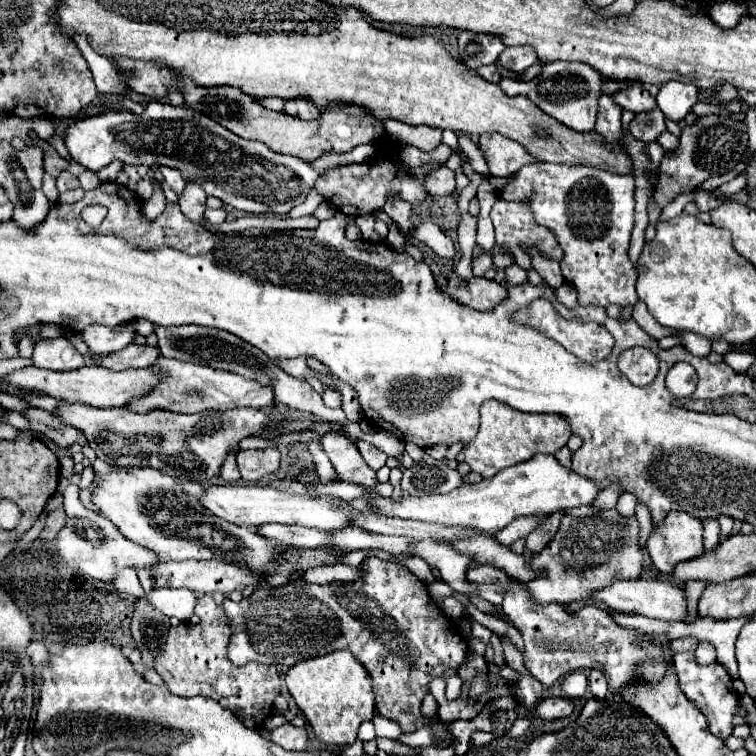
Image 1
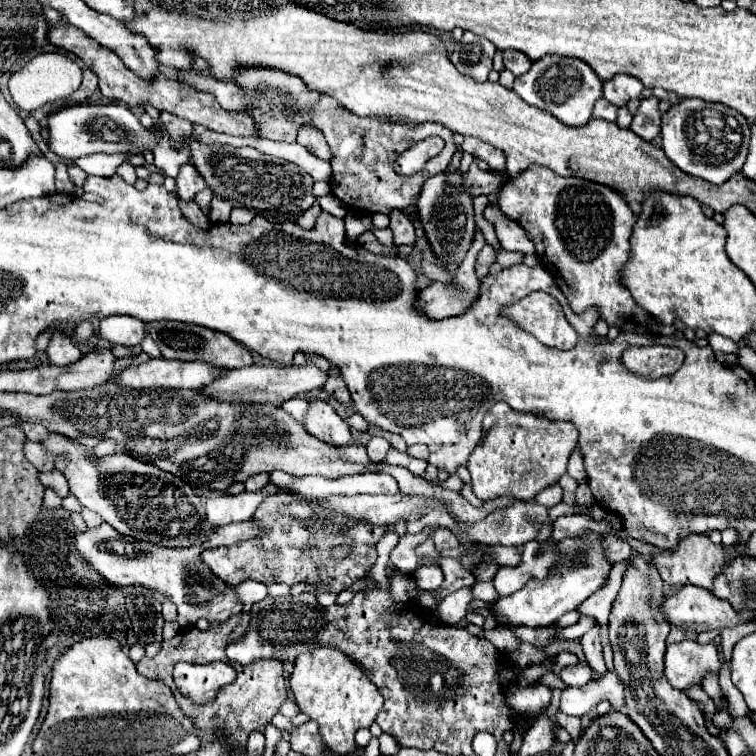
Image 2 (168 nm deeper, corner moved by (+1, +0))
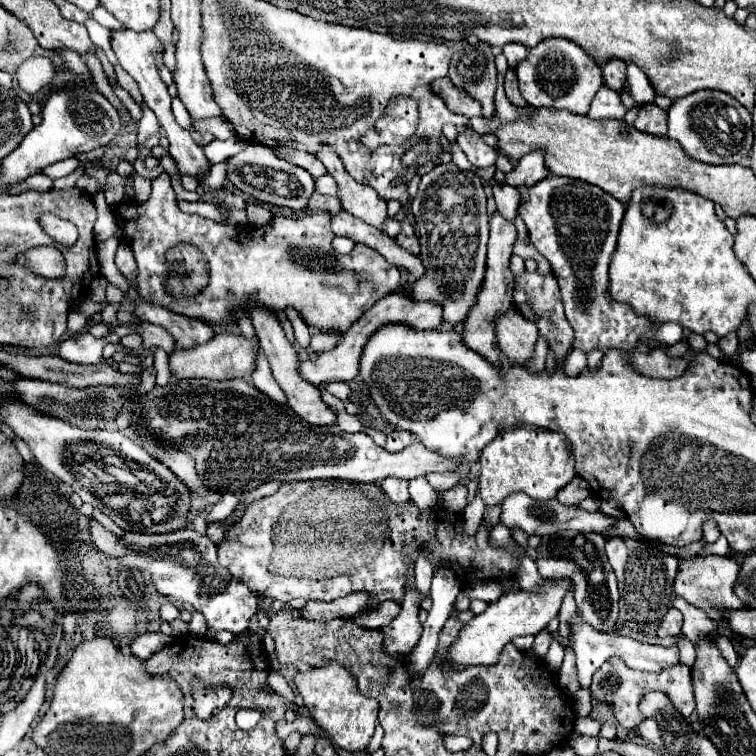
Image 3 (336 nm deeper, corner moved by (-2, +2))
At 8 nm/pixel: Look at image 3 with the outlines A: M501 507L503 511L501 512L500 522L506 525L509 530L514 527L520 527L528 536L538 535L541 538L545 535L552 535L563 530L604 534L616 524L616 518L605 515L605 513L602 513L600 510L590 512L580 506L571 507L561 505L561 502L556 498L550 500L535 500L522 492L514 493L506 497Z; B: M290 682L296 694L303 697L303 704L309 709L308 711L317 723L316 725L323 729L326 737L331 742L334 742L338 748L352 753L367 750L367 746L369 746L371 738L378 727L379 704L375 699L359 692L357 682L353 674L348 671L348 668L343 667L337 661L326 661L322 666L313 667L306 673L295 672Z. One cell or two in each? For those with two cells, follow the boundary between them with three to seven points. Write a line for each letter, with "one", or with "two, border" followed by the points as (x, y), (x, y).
A: one
B: one

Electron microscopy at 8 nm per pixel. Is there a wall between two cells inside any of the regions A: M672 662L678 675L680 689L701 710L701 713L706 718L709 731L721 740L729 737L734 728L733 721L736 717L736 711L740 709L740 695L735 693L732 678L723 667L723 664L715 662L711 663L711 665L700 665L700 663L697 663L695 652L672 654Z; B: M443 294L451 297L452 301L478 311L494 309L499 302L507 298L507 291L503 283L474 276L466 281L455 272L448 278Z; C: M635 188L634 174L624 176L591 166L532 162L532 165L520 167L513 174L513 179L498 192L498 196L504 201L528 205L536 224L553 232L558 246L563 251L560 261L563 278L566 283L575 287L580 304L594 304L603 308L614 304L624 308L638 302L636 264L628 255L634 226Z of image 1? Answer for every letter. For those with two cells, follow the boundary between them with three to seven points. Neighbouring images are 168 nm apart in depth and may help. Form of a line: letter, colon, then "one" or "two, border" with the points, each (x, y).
A: one
B: one
C: one

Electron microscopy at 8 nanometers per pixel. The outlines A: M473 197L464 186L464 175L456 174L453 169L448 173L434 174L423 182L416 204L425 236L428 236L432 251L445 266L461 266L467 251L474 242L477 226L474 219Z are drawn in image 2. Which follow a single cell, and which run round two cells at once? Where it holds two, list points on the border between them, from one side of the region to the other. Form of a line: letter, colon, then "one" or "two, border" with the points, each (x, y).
A: one

